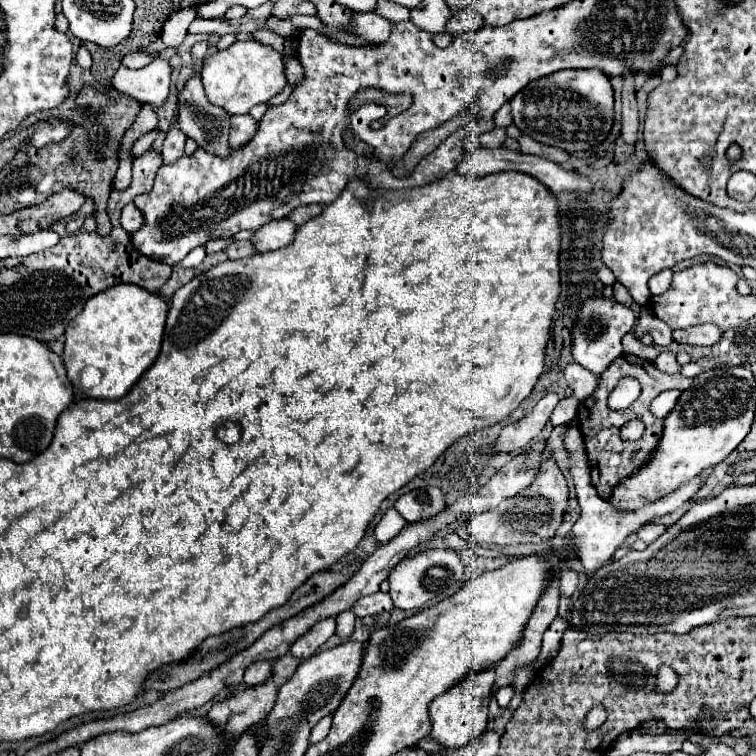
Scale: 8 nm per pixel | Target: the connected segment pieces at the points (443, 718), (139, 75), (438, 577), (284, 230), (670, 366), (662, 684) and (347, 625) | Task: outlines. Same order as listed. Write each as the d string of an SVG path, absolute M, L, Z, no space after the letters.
M495 667L491 669L481 669L481 671L471 671L465 679L455 683L451 689L447 689L443 695L435 697L431 701L431 721L433 721L433 731L431 737L439 741L445 749L455 749L463 747L469 739L475 735L481 735L487 729L489 721L489 697L491 697L491 687L495 683Z
M155 59L143 69L129 69L121 65L111 79L111 87L141 103L151 103L159 107L169 95L171 71L173 67L165 59Z
M427 549L421 553L415 553L411 557L405 557L389 575L389 595L395 603L397 609L419 609L423 607L427 601L437 597L449 589L451 585L459 583L465 575L465 561L461 559L459 553L455 553L453 549Z
M279 219L275 223L267 223L267 227L261 227L251 241L255 243L259 253L275 251L291 245L295 239L295 231L297 231L297 225L293 221Z
M669 349L661 351L661 355L659 355L653 363L655 363L655 367L659 367L659 369L665 371L665 373L679 373L679 371L681 371L681 365L677 363L675 353L669 351Z
M663 667L663 671L659 671L659 675L657 675L657 689L673 691L675 685L677 685L677 675L669 667Z
M351 611L337 615L337 635L341 639L349 639L353 633L353 623L355 623L355 615Z

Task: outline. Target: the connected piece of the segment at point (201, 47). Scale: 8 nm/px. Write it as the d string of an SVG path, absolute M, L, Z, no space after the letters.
M203 41L203 43L195 43L195 45L191 47L191 63L193 63L193 67L203 63L203 57L207 55L207 45L209 45L209 43Z

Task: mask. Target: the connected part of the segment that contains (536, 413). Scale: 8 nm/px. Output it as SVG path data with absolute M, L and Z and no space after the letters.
M547 393L529 415L525 415L519 421L513 421L509 425L505 425L493 445L493 455L499 453L511 453L521 449L523 445L527 445L531 439L535 439L541 429L545 427L545 423L549 421L555 405L559 403L559 395L557 393Z

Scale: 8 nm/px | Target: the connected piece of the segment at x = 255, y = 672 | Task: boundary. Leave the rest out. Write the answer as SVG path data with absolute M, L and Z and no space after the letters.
M259 661L259 663L253 663L245 675L243 675L243 683L245 685L259 685L263 683L269 675L271 675L271 669L273 669L273 663L271 661Z

